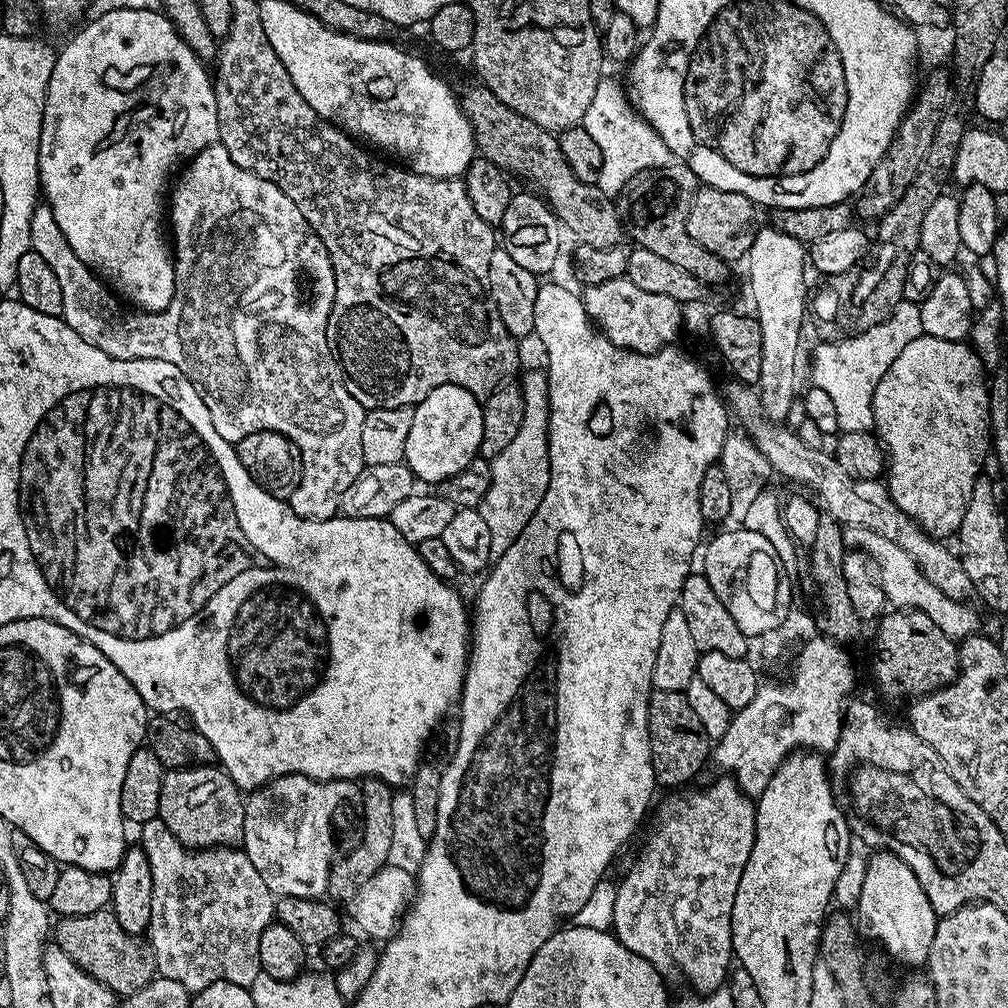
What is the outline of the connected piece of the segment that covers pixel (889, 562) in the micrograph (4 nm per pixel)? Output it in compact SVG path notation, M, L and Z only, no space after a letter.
M847 525L843 532L843 542L847 549L853 551L863 551L867 553L878 566L879 578L882 580L883 592L891 607L901 611L915 611L926 614L933 619L934 624L947 637L955 640L964 639L967 636L975 635L981 628L980 618L976 611L968 608L968 604L963 601L949 598L942 594L933 583L922 574L917 563L910 558L906 550L902 550L896 542L872 531L868 527L854 527Z

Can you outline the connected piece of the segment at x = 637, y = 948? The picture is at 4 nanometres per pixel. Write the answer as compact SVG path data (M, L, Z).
M720 778L709 788L700 788L697 792L689 794L685 800L680 800L675 804L668 800L660 809L657 807L656 821L652 824L652 833L644 840L644 849L640 852L640 857L636 860L636 865L625 874L616 884L617 898L614 903L614 914L611 931L617 940L626 946L634 954L646 958L661 974L668 974L672 967L676 967L687 983L699 985L707 990L713 989L713 985L718 984L720 977L728 977L730 969L734 964L734 953L732 950L732 911L734 910L734 894L738 894L738 882L742 882L742 870L746 870L746 862L750 862L750 850L754 850L754 838L756 837L756 806L753 797L747 796L736 781L731 778Z

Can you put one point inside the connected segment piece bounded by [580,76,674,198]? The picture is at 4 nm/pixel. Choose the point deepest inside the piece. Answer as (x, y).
(629, 145)

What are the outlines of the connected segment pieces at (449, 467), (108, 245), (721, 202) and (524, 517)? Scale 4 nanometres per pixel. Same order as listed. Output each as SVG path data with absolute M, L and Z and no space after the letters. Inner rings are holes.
M443 384L430 390L424 401L412 408L403 463L407 464L417 481L425 480L432 486L438 486L446 478L458 474L458 470L466 470L466 466L480 456L481 442L481 401L462 386Z
M115 10L97 20L88 20L85 25L85 28L64 49L62 47L59 49L54 70L50 74L50 86L46 94L42 134L38 146L40 190L50 210L54 210L54 222L58 222L58 230L66 234L66 242L70 250L78 254L81 262L91 272L96 273L101 281L111 285L129 305L146 312L161 312L166 310L166 306L170 306L170 298L174 298L176 285L176 261L169 237L166 235L166 193L173 179L172 171L176 167L179 169L206 146L219 141L214 80L209 69L208 72L204 69L207 68L205 61L196 56L194 50L190 50L190 46L186 46L186 42L176 33L176 27L169 22L163 11Z
M700 186L696 189L690 214L686 218L686 230L690 238L694 238L698 246L710 250L710 254L718 254L718 258L729 262L743 261L748 255L750 246L754 246L754 238L758 231L756 212L758 212L757 205L742 194Z
M543 371L528 372L524 376L524 380L522 379L522 387L524 389L522 426L518 426L518 435L515 436L514 442L510 442L510 446L506 446L506 450L502 450L502 454L498 454L490 462L492 466L490 490L486 490L486 498L480 503L478 509L490 530L490 554L493 558L506 554L506 550L510 550L514 538L518 538L518 534L522 534L522 530L526 530L526 522L530 522L530 518L534 518L534 510L538 510L538 506L544 500L544 495L550 482L550 462L548 461L548 377Z

